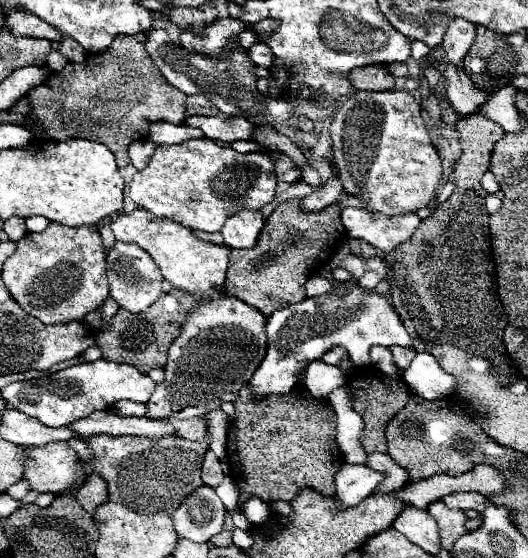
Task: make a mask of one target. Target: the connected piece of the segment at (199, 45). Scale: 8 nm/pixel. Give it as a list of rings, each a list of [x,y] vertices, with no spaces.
[[[216,19],[204,33],[204,37],[194,35],[192,31],[182,31],[180,33],[180,43],[188,51],[198,51],[210,57],[220,55],[222,47],[228,45],[228,41],[238,39],[238,35],[246,29],[246,25],[238,19]]]

